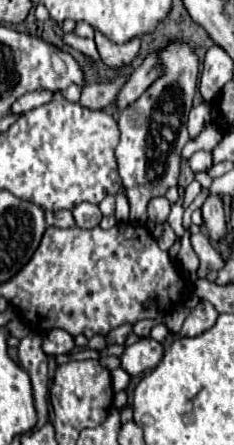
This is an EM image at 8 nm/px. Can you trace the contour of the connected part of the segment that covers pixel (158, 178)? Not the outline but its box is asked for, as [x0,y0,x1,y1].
[116,41,198,223]

